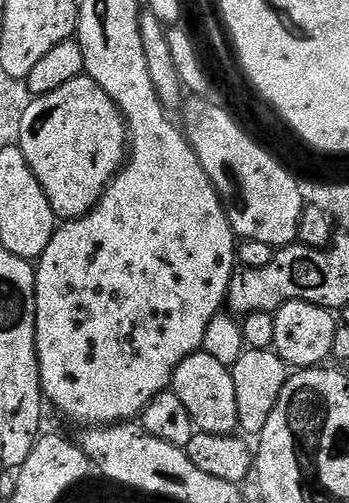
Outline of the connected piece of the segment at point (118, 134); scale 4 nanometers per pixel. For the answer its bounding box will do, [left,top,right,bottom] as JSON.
[16,77,128,221]

